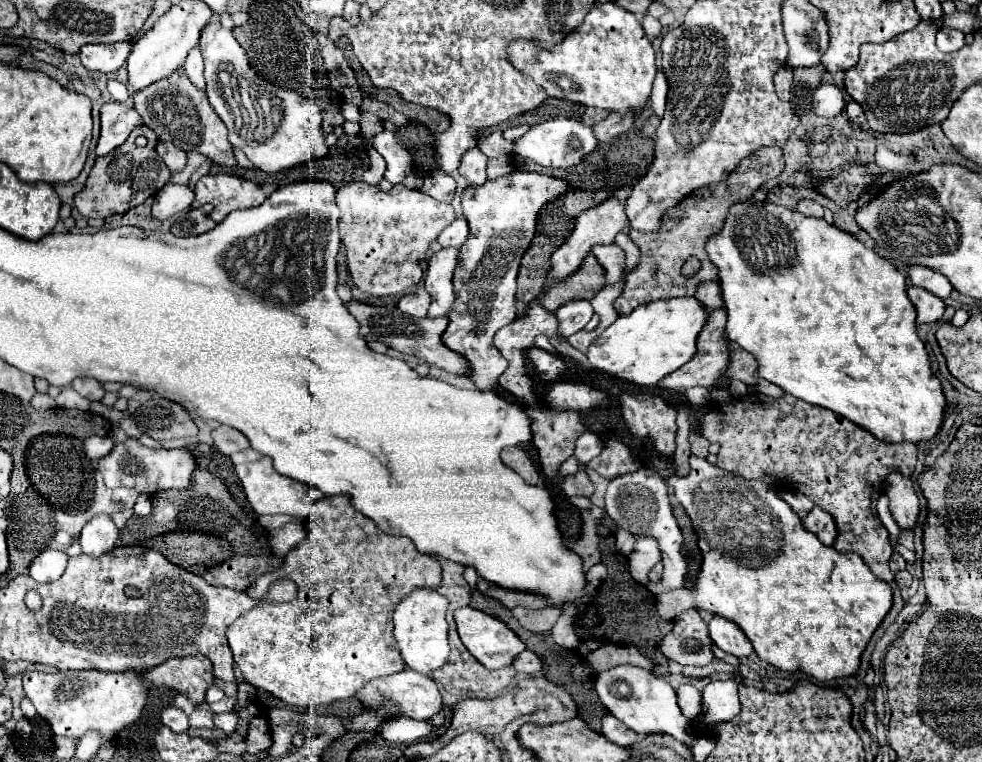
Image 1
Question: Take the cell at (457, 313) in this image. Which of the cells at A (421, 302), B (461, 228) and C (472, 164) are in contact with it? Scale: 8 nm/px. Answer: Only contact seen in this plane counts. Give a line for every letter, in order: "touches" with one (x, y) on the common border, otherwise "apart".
A: apart
B: touches (469, 231)
C: touches (479, 184)

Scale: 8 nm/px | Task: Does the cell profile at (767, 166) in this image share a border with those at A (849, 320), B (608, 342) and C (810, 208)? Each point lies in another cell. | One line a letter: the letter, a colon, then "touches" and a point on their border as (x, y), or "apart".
A: touches (716, 235)
B: touches (656, 300)
C: apart

